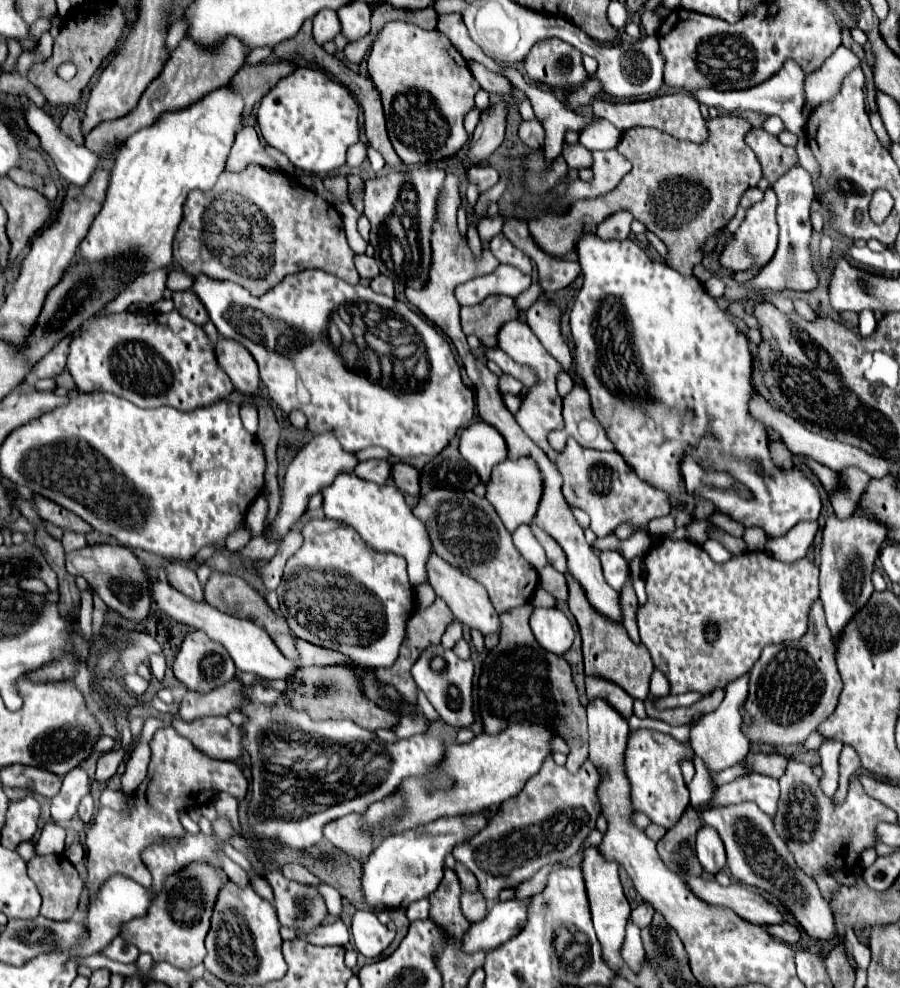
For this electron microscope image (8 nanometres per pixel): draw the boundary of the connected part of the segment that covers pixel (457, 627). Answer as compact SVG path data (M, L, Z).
M454 620L450 626L446 629L446 632L441 638L441 645L445 649L452 649L455 644L462 638L463 628L462 624Z

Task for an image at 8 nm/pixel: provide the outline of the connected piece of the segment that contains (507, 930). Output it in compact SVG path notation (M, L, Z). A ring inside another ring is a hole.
M520 900L496 902L484 920L472 922L468 932L462 936L460 950L466 954L474 954L478 950L490 952L508 942L518 934L520 926L524 926L524 906L526 902Z

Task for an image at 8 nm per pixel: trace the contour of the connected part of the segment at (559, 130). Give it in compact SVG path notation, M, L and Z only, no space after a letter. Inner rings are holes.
M513 67L503 69L500 73L506 75L513 86L522 90L530 98L536 118L542 122L542 126L546 130L544 156L548 162L554 160L556 156L560 156L566 130L582 130L584 126L590 126L598 118L598 116L576 114L564 102L560 102L552 92L527 84L521 73Z

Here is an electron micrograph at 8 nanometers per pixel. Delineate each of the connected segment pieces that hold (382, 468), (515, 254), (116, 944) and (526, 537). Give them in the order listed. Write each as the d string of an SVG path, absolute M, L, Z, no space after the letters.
M366 460L366 462L358 462L358 466L354 468L354 474L366 482L376 482L376 484L384 484L390 476L390 462L386 460Z
M496 234L490 240L490 250L502 264L510 264L510 266L522 270L524 274L532 272L532 260L522 250L518 250L510 240L506 240L502 234Z
M120 936L112 938L112 942L110 942L100 954L104 954L104 956L110 958L110 960L122 962L122 964L132 964L132 962L136 962L138 956L140 956L138 948L132 946L132 944L128 944L128 942L124 942Z
M522 524L518 526L518 530L512 532L512 538L514 538L514 544L516 548L524 554L524 558L528 558L532 562L532 566L536 570L542 570L548 562L546 562L546 554L544 554L544 548L540 546L540 542L536 540L536 536L532 534L530 526L528 524Z

